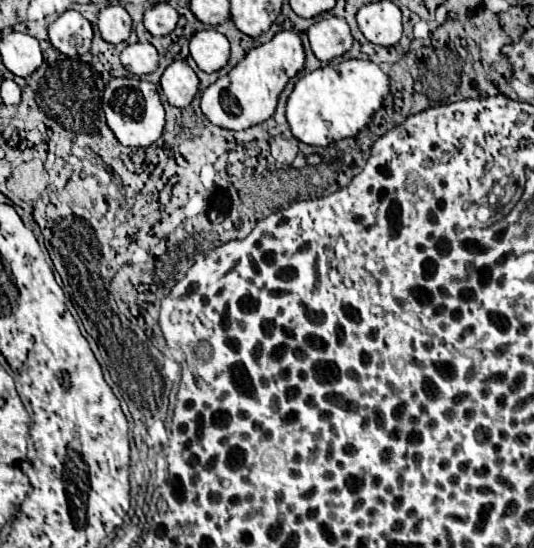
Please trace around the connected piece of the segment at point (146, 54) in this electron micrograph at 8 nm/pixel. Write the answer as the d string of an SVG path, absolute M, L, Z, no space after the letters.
M138 42L126 46L120 54L120 60L124 68L136 76L152 74L158 68L158 52L150 42Z

